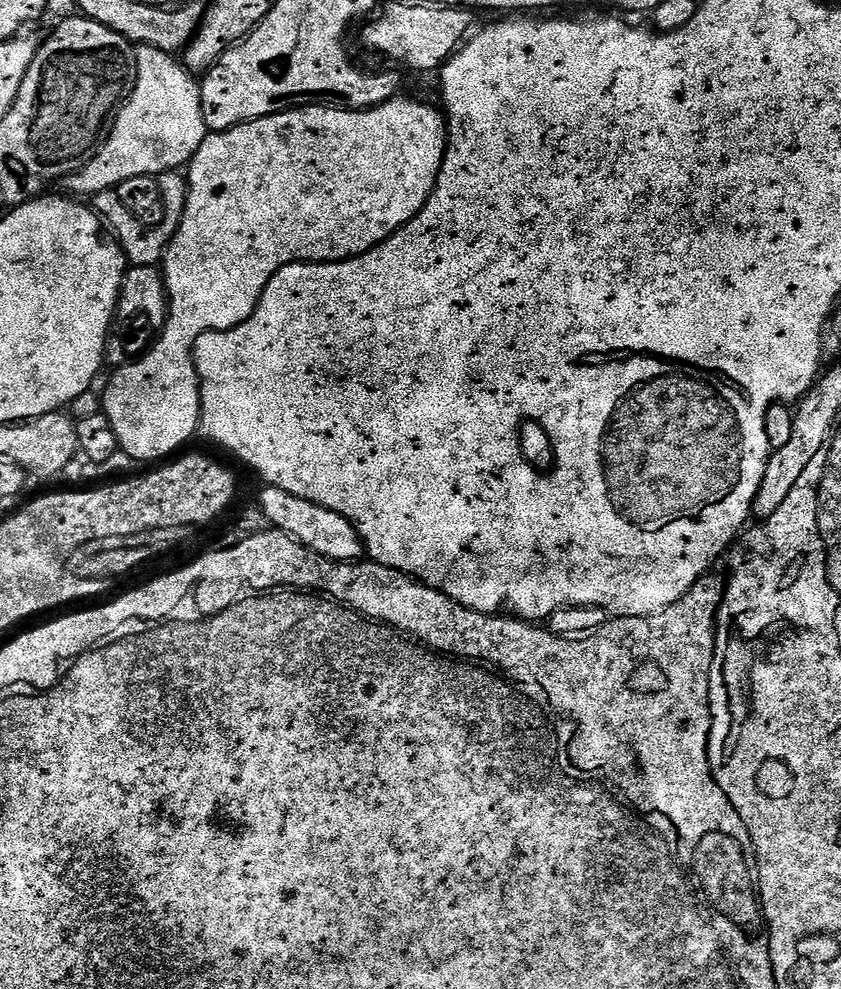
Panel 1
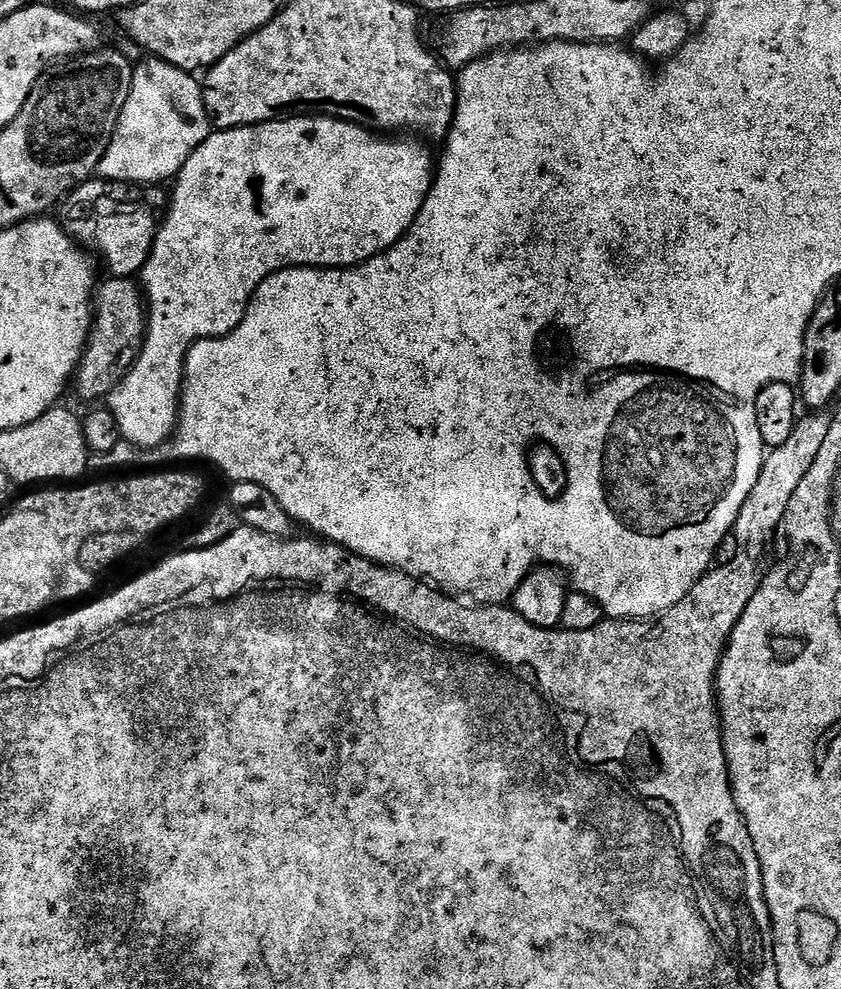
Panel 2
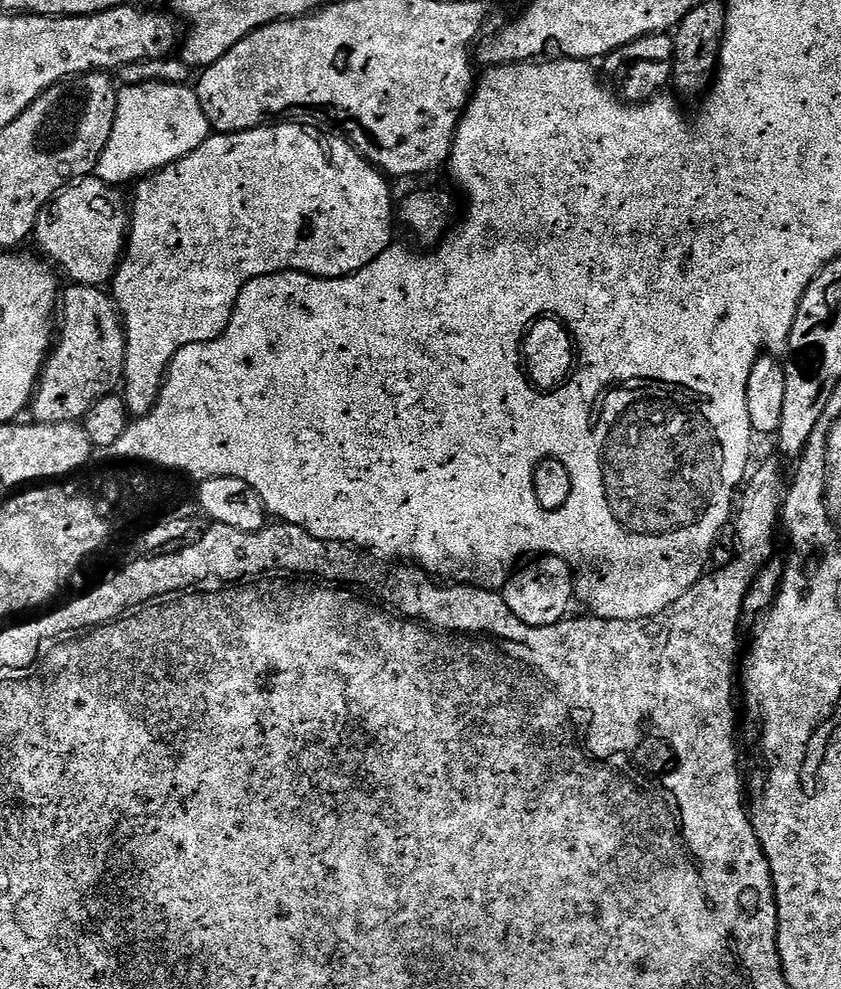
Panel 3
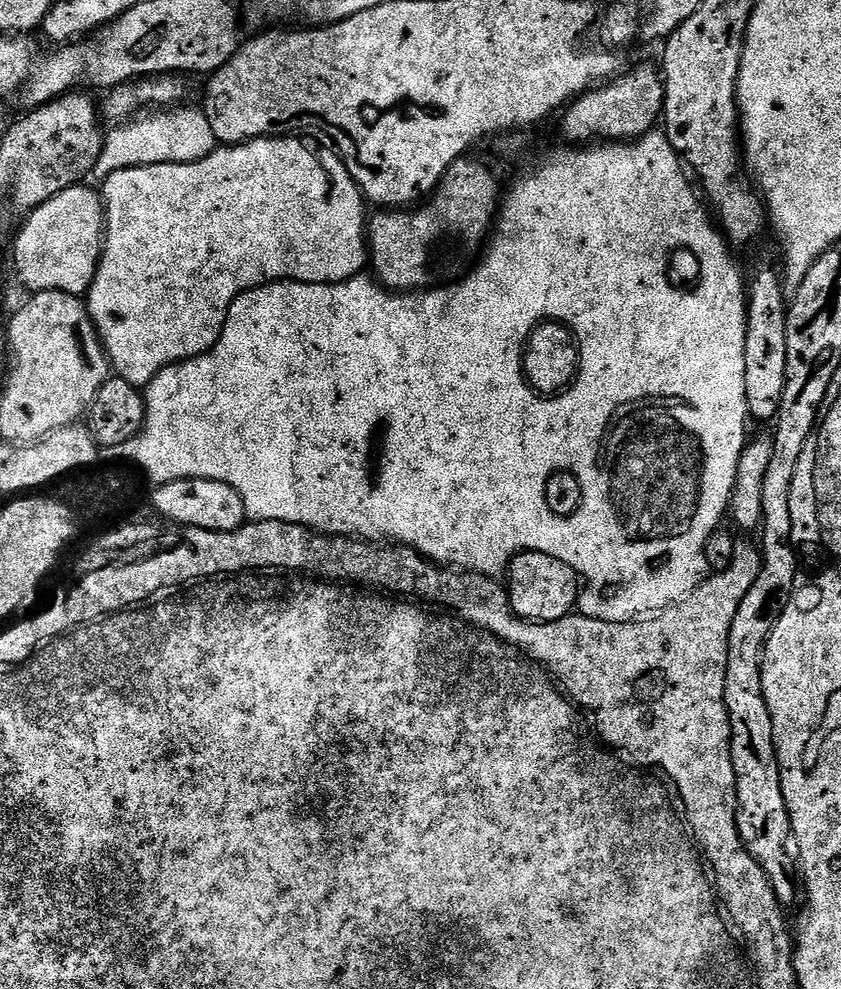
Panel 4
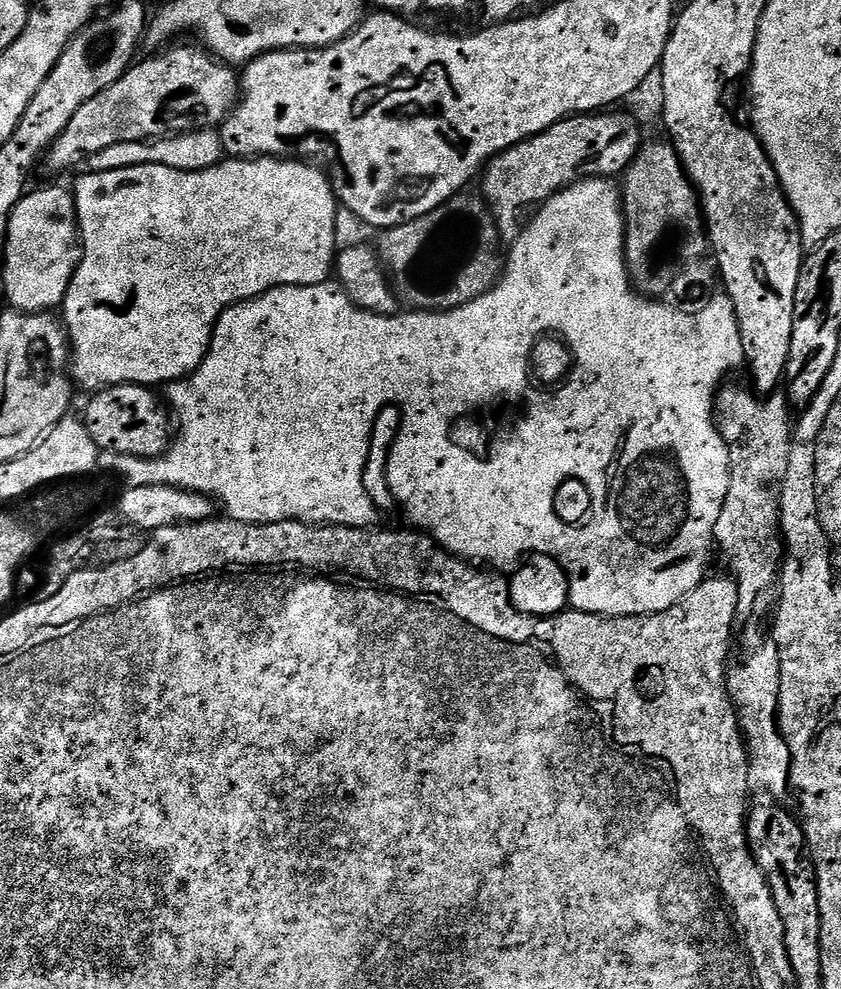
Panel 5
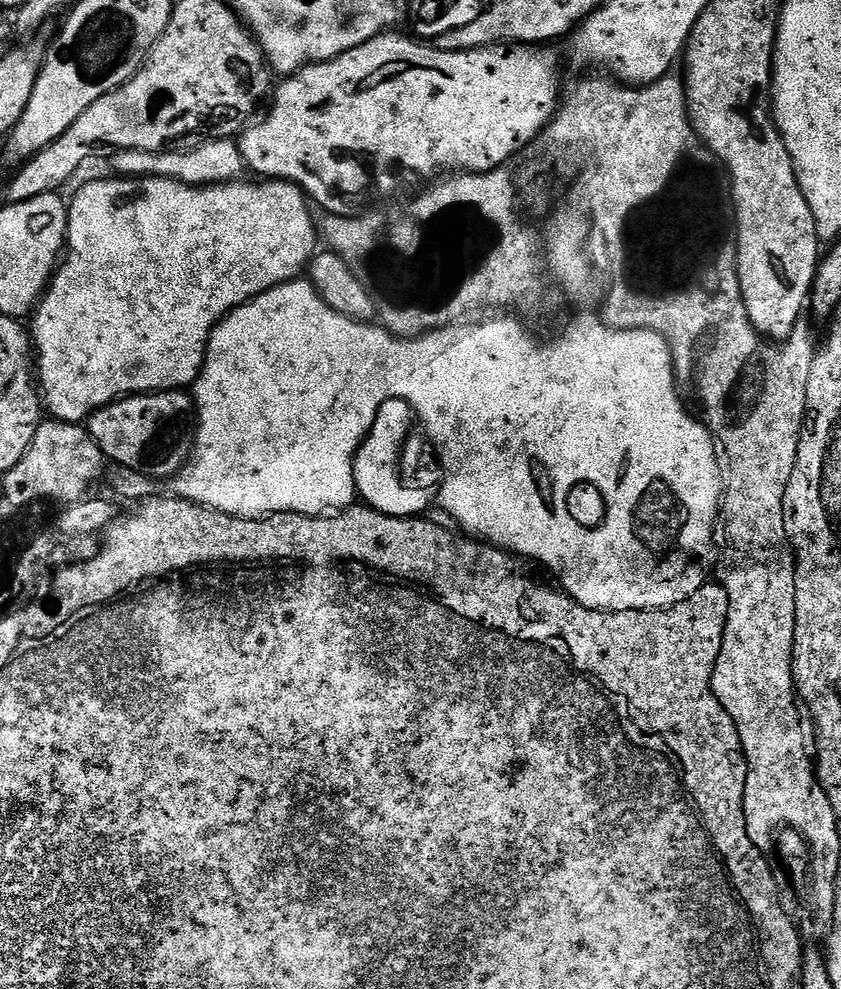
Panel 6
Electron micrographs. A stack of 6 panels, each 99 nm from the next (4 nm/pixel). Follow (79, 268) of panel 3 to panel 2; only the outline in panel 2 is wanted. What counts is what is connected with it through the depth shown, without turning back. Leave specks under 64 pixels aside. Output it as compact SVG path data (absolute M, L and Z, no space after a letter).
M99 178L77 184L59 205L59 223L63 224L68 235L83 246L89 253L95 254L114 276L135 277L143 268L152 243L158 231L158 216L147 212L140 204L119 204L108 193L109 185Z

